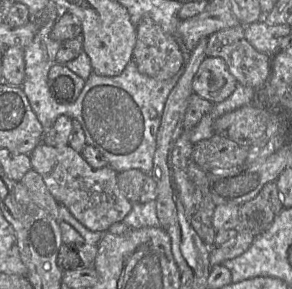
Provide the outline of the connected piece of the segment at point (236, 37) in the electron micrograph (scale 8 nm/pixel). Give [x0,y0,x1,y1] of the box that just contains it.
[206,24,269,88]

